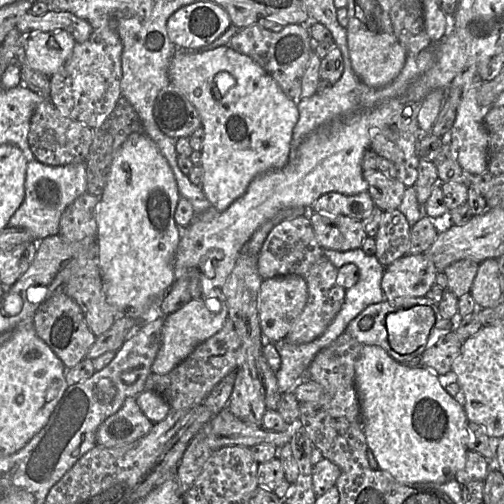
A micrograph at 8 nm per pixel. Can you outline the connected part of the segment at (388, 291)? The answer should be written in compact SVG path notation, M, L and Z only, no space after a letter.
M407 254L384 268L381 289L386 300L424 297L435 284L436 269L426 254Z

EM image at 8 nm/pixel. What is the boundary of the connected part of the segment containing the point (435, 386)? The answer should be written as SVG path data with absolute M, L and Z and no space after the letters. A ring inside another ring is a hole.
M364 345L354 366L354 384L359 399L361 422L368 448L379 469L401 484L443 484L464 468L467 457L468 418L463 404L440 384L426 367L408 367L393 359L382 347Z

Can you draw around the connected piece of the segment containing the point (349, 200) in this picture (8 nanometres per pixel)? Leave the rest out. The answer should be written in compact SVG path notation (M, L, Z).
M368 191L355 195L345 195L339 192L328 192L321 195L309 208L310 212L344 215L362 221L367 218L374 202Z

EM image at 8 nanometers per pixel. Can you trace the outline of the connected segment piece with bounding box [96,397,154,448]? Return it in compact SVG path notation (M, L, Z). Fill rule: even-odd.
M129 397L115 414L108 417L99 426L96 432L96 445L106 448L126 445L147 435L153 426L154 423L151 422L139 408L136 397Z

